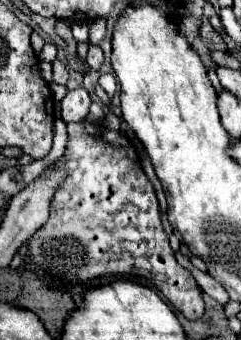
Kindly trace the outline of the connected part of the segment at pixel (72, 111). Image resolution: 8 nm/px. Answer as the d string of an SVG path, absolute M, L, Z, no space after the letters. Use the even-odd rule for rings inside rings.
M83 87L67 91L67 95L61 101L61 119L65 123L81 121L81 119L87 117L89 105L91 105L91 97Z

